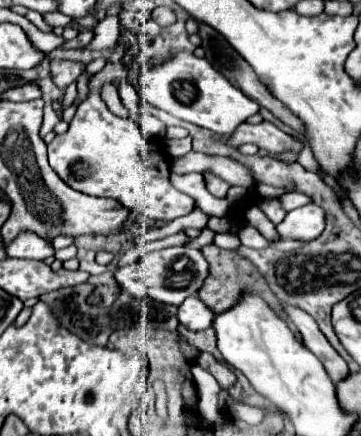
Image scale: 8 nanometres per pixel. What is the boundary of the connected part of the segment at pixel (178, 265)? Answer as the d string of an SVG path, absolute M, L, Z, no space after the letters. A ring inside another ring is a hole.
M167 247L159 251L147 253L143 259L119 267L115 271L115 281L121 287L121 291L137 297L137 299L155 299L159 303L169 303L169 305L181 305L185 297L195 295L199 287L203 285L207 277L207 261L197 249L189 247Z

